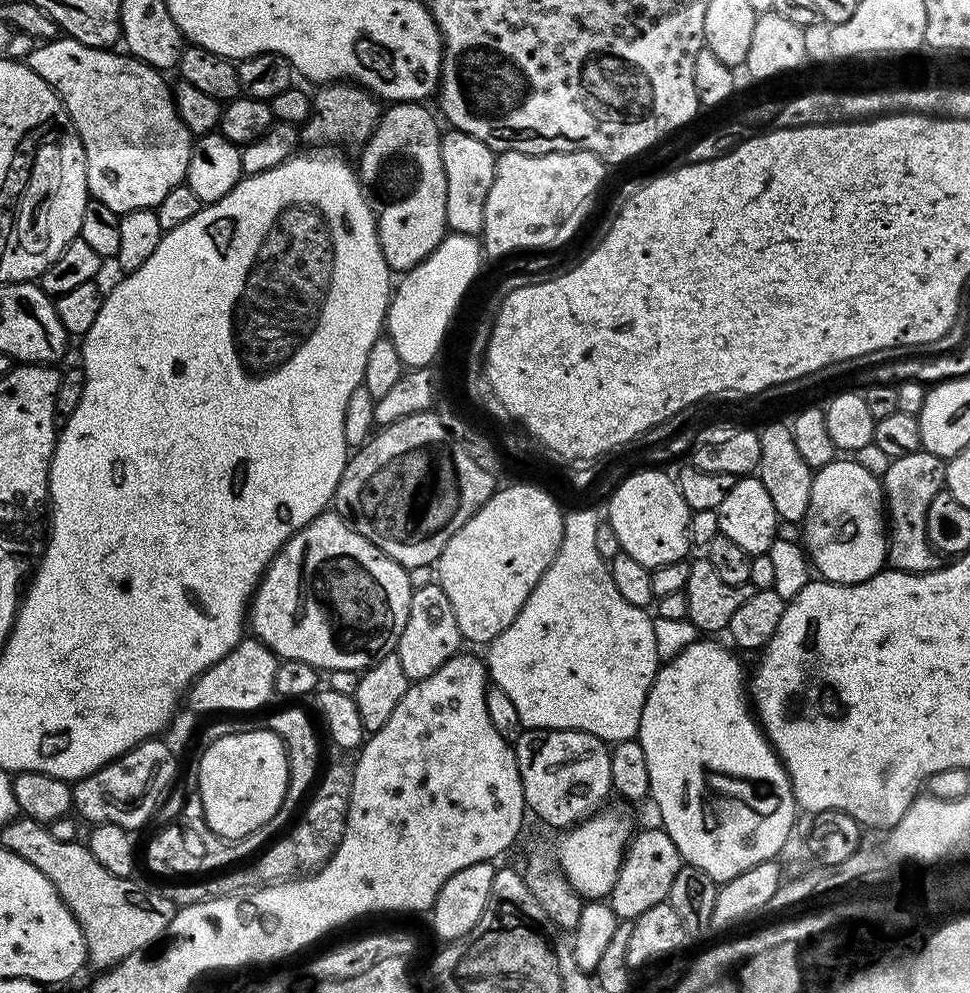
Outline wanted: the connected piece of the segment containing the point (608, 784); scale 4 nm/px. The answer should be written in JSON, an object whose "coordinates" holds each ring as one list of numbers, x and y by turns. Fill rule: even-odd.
{"coordinates":[[530,728,524,731,514,742,518,774,522,778,524,806,544,824,552,828,567,830,573,824,593,815,605,803,604,799,613,795,614,789,610,778,609,745,594,734,586,734,582,730,550,730,549,728]]}

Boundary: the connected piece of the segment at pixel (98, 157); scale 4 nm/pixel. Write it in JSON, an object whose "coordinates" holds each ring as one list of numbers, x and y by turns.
{"coordinates":[[48,38,37,44,40,44,37,48,29,50,26,63,29,68,34,69,54,89,56,95,60,97,64,109,68,111,68,118,72,121,72,127,80,135,80,141,84,147,84,157,86,158,86,182,88,183,89,197,93,200,100,200,106,206,110,206,110,210,114,210,117,214,133,212,139,208,151,208,155,210,158,202,162,202,162,198,166,198,166,194,170,194,170,190,174,190,174,186,185,183,194,143,194,135,188,129,186,122,183,121,179,111,176,109,176,103,173,100,173,89,170,87,170,84,167,84,160,77,163,75,153,68,152,65,144,63,143,60,136,59,135,56,127,54,119,56,116,50,91,48,71,38]]}

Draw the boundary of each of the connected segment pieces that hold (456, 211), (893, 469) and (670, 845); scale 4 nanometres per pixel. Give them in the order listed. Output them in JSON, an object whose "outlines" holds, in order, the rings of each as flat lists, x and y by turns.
{"outlines":[[[448,130,440,137,442,164,446,170,446,216,453,233,479,237,484,231,486,194,494,186,497,153,492,147,465,132]],[[923,450,892,459,882,477,886,516,890,521,890,543,887,563,898,572,930,572,938,564,938,553,928,541,926,516,934,494,944,487,945,461]],[[655,827,644,828,641,832,639,829,628,842,610,897,617,921,635,922,646,910,667,901,670,886,674,886,674,878,678,878,678,870,682,866,678,846,674,846,674,838,670,838,663,827]]]}

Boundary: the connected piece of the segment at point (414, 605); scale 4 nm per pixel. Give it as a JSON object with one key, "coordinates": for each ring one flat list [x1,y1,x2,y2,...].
{"coordinates":[[438,582,413,587,410,598,410,614,406,618,406,630,398,642,395,655,402,662,402,670,409,681,415,682,434,674,451,656,457,655,462,648,462,637,458,630,458,618,454,618,454,606,446,598,446,590]]}

